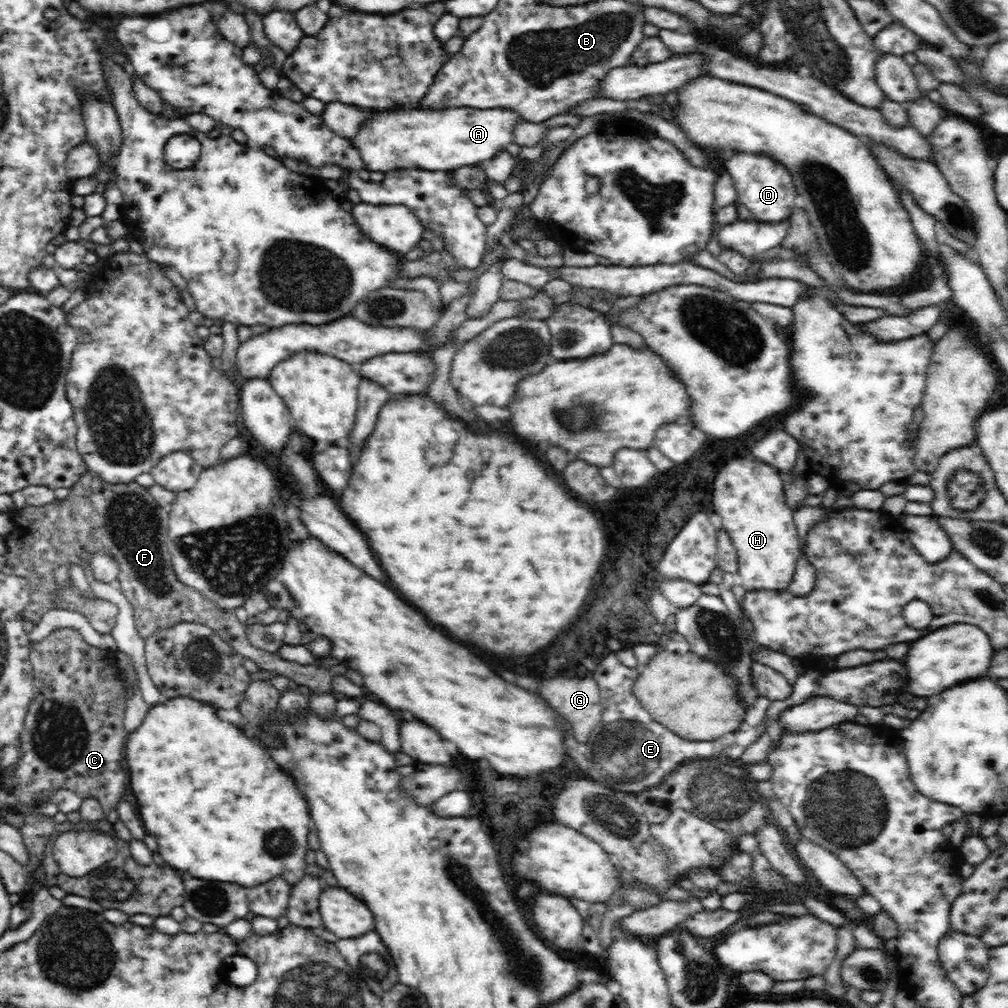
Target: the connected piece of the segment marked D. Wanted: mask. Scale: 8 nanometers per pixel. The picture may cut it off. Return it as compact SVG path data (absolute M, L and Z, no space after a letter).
M740 151L740 154L734 154L726 162L725 170L728 170L733 186L736 186L737 201L750 210L754 219L760 222L782 222L784 218L790 218L797 195L793 175L772 155Z

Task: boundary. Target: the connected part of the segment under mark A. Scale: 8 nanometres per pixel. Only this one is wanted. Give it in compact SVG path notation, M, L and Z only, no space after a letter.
M468 106L449 109L404 108L401 111L376 113L350 142L358 146L364 168L370 172L386 173L398 168L451 172L492 159L512 143L512 133L522 122L526 122L525 118L513 107L491 107L488 110Z

